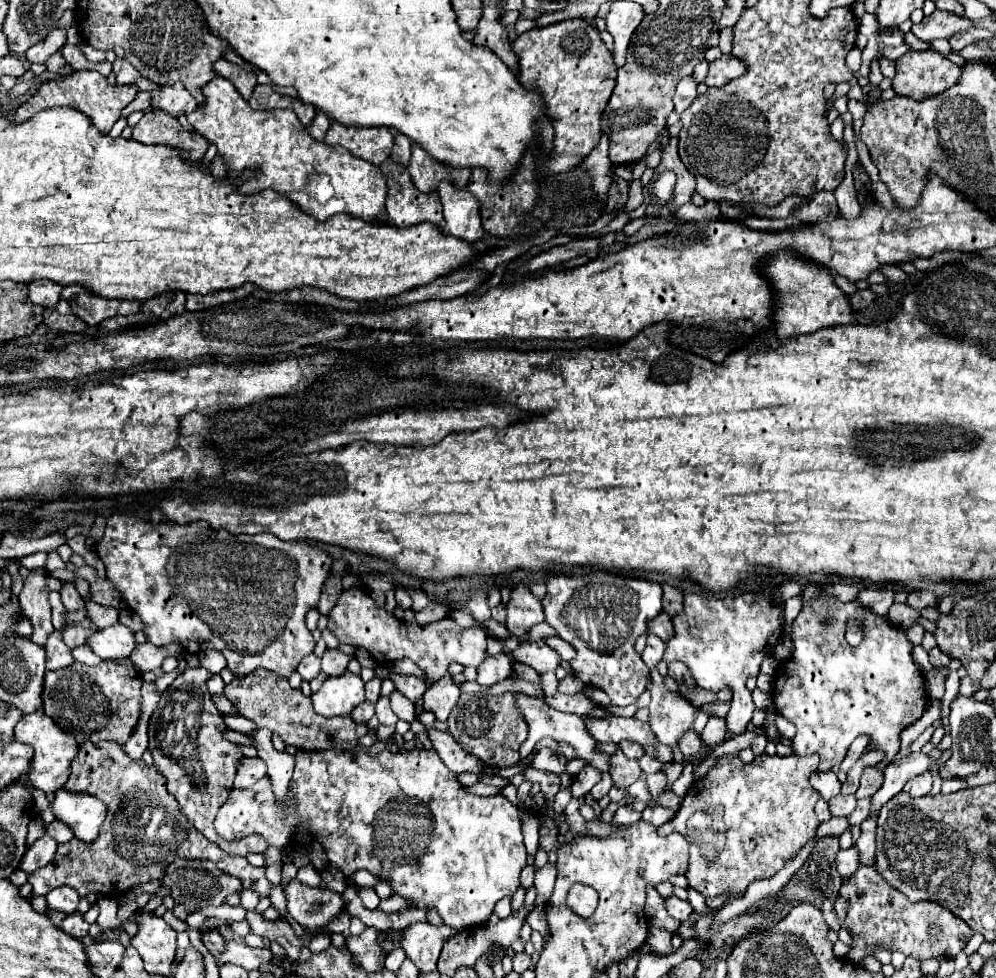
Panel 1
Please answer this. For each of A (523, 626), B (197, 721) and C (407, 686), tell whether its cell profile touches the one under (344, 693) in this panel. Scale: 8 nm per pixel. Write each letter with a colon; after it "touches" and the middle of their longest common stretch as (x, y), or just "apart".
A: apart
B: apart
C: apart

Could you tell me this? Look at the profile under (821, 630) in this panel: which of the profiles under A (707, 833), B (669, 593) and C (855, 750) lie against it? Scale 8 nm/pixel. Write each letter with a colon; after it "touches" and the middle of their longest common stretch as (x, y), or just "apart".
A: touches (810, 754)
B: apart
C: touches (852, 742)

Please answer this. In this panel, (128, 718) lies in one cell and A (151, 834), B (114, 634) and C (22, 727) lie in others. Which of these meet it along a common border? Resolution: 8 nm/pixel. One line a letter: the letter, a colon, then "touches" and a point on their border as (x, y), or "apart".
A: touches (102, 741)
B: touches (108, 659)
C: touches (60, 727)

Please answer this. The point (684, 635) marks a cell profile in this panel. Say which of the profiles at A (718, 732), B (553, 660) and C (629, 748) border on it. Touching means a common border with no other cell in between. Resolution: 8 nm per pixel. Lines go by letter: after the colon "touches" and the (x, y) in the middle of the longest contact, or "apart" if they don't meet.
A: touches (726, 726)
B: apart
C: apart

